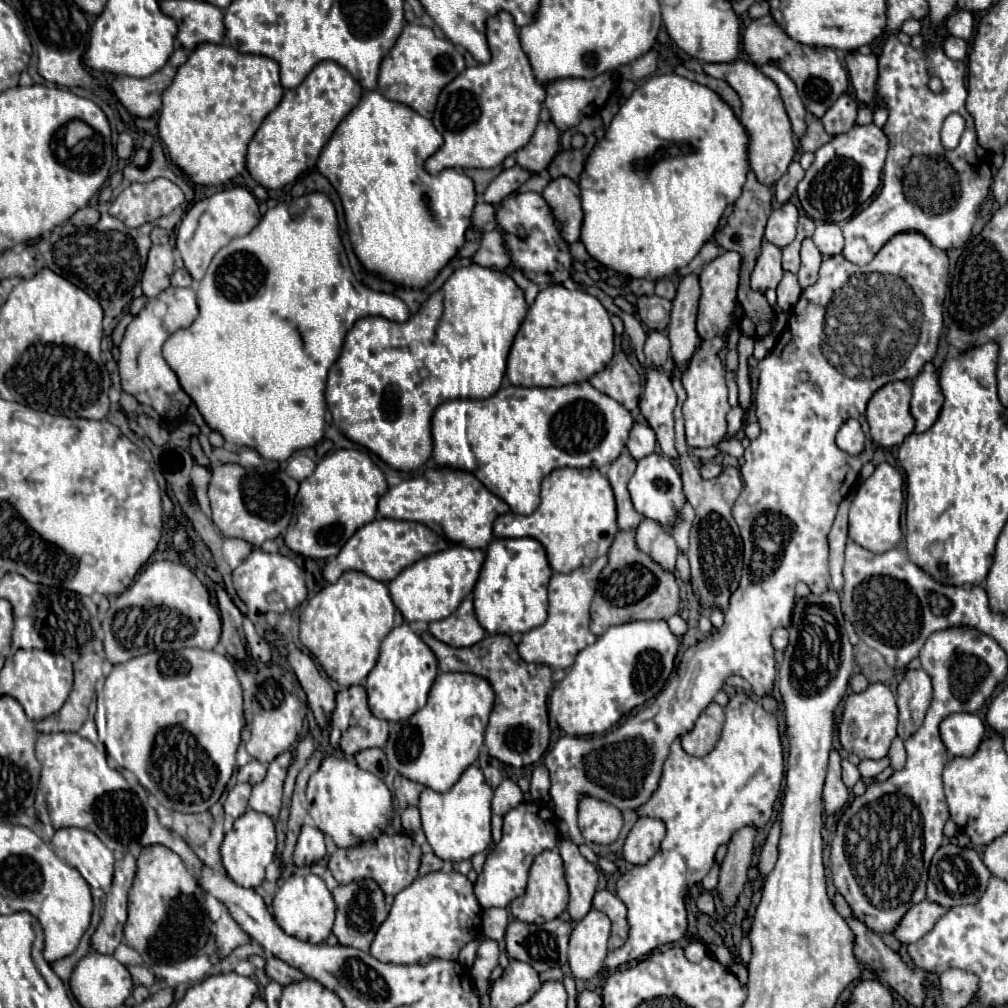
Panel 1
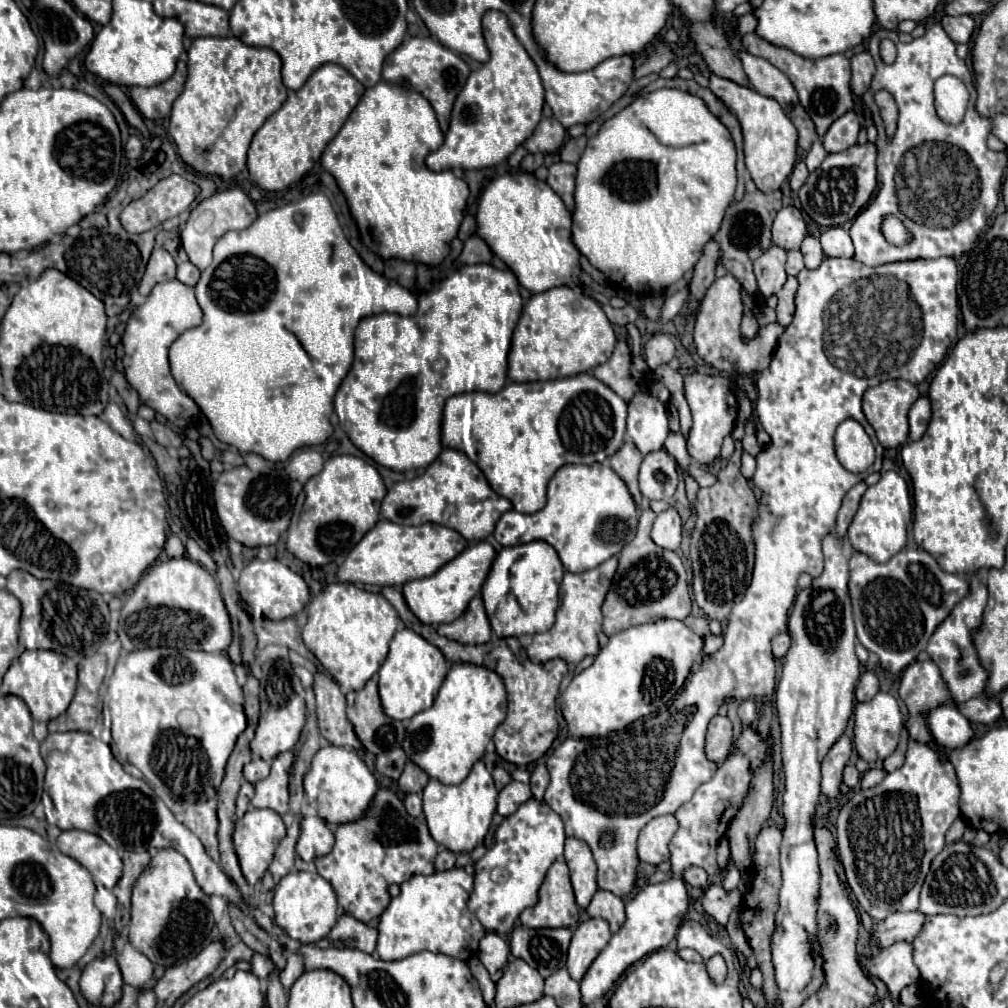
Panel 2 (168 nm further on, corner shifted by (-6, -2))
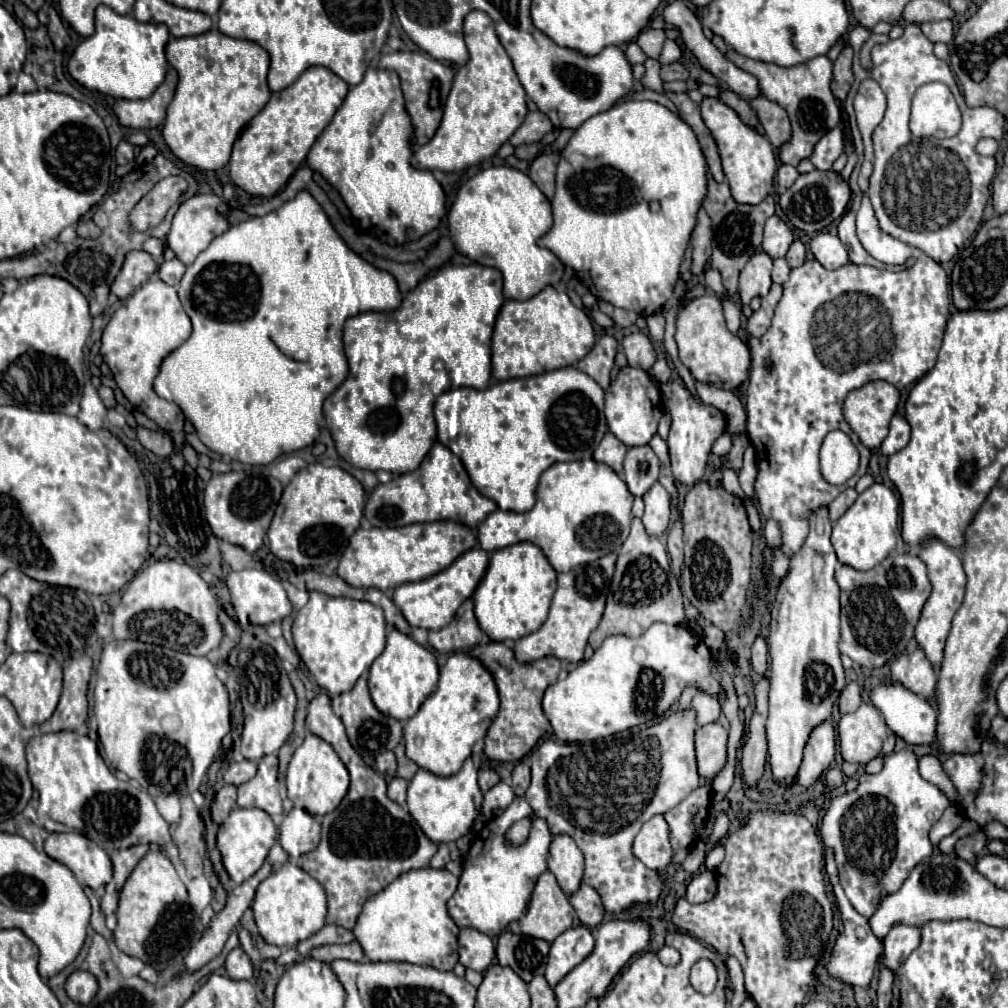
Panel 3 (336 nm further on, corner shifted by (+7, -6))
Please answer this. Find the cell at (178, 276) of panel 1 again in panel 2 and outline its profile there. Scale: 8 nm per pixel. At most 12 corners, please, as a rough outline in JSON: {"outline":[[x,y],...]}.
{"outline":[[177,263],[177,279],[185,285],[199,281],[199,269],[191,263]]}

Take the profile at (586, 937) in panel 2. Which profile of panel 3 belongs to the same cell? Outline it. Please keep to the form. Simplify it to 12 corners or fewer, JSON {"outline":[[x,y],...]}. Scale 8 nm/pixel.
{"outline":[[588,927],[552,941],[546,979],[556,987],[594,949]]}

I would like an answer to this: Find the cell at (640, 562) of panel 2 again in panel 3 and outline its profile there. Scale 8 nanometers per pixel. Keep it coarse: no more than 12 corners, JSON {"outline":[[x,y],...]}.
{"outline":[[640,519],[590,635],[638,637],[686,615],[666,547]]}

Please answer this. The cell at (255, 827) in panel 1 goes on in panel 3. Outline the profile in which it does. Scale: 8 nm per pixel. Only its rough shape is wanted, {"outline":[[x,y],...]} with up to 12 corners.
{"outline":[[236,807],[218,829],[222,863],[236,885],[268,857],[276,825]]}

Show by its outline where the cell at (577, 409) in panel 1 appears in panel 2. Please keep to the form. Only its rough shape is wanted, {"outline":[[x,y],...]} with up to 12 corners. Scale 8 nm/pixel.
{"outline":[[589,373],[447,399],[443,445],[519,513],[623,443]]}

